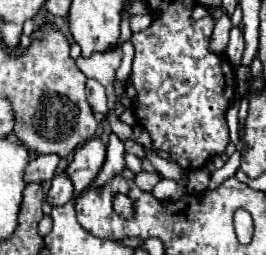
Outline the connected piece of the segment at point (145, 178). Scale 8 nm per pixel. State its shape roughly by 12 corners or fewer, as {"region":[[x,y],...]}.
{"region":[[146,171],[134,177],[136,185],[144,191],[152,191],[152,187],[160,179],[158,173]]}

